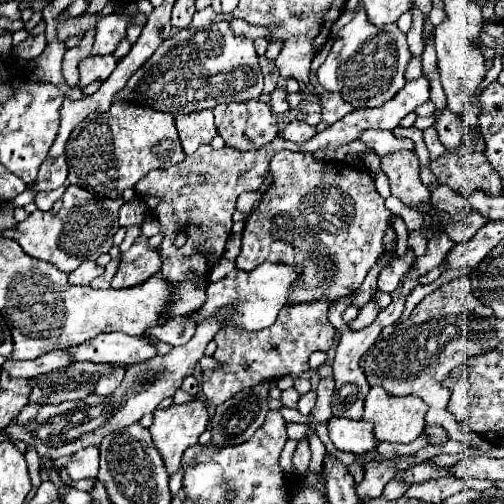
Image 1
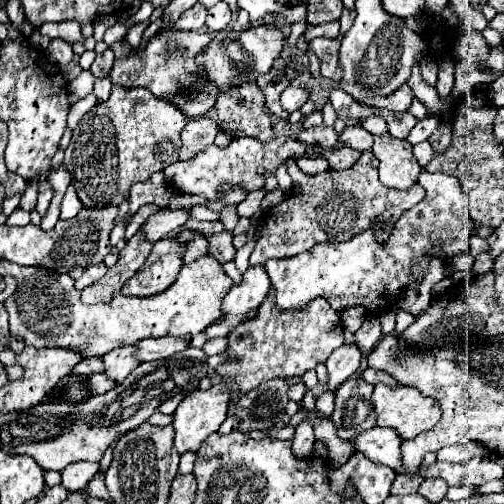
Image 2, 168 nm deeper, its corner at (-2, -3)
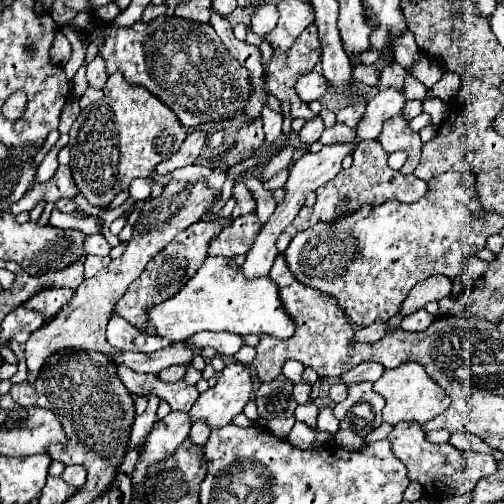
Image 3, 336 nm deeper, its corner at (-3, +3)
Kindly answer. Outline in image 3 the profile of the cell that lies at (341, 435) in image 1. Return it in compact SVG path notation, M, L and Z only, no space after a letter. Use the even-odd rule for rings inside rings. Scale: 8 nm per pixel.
M400 422L390 432L388 440L392 442L394 454L406 464L408 478L412 482L422 484L428 496L462 496L470 494L480 478L490 476L496 472L498 462L492 454L480 454L480 452L462 452L460 450L460 466L450 466L450 458L456 452L452 444L432 444L426 440L426 432L418 422Z

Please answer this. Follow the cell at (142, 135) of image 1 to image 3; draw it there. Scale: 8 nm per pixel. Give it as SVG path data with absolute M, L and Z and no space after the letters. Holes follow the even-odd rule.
M114 72L112 76L108 76L102 92L104 96L96 100L90 108L82 110L76 122L72 124L70 144L68 144L72 156L70 168L76 186L92 206L108 206L118 192L128 190L132 180L148 178L154 172L154 168L162 160L170 158L170 154L178 152L180 144L186 140L186 128L178 122L176 114L166 104L162 104L154 94L150 94L146 88L126 82L122 72Z

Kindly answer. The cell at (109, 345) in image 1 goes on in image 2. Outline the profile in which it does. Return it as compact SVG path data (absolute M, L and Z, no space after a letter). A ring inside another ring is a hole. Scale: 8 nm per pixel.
M149 338L149 340L139 340L137 344L133 344L137 348L137 360L139 362L147 362L147 360L163 360L169 358L177 352L183 352L187 348L187 344L183 342L183 338Z

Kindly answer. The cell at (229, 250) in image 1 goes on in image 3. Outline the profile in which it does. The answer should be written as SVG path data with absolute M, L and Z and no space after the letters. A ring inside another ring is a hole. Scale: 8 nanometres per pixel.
M256 212L244 214L240 218L236 218L230 226L226 226L208 246L210 256L238 256L238 254L246 254L246 250L250 250L250 246L254 244L254 238L258 236L262 228L262 222L258 220Z

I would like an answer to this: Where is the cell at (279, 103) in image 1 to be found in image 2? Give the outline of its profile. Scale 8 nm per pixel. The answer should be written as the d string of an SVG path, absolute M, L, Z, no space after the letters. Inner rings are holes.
M287 86L283 92L281 92L281 106L287 110L287 112L293 112L293 110L299 110L305 102L309 100L309 92L301 86Z

